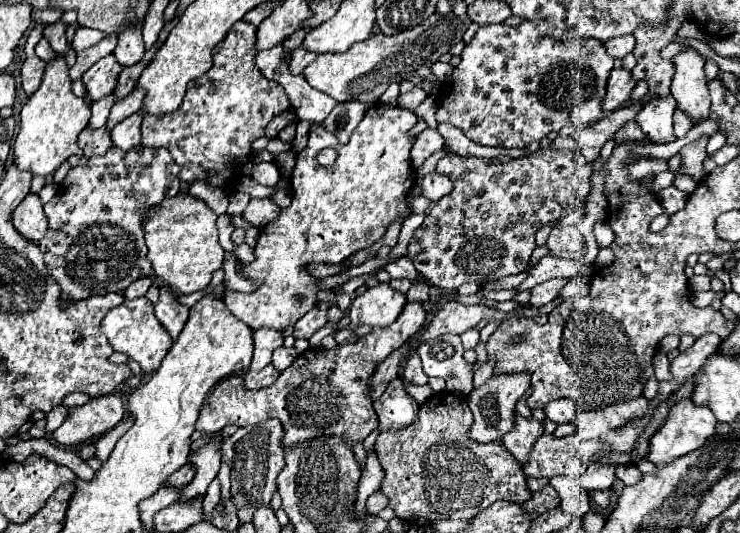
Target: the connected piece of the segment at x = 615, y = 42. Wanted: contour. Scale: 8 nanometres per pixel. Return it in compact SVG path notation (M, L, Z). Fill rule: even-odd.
M632 35L614 37L614 39L610 39L610 41L604 43L606 53L608 53L612 59L624 59L628 53L634 51L634 45L636 45L636 39L634 39Z

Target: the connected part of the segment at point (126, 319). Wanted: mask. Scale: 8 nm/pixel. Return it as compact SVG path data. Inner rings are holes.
M138 297L134 301L126 299L122 305L110 309L102 321L102 331L106 333L114 351L122 351L130 359L138 361L144 373L154 373L172 345L170 335L166 333L166 329L160 325L160 321L154 315L154 305L146 297Z

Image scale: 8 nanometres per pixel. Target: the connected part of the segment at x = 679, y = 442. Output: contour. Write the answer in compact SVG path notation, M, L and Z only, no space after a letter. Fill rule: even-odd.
M680 401L670 411L666 423L658 429L658 433L650 441L650 453L648 459L654 465L668 465L678 457L684 457L696 449L702 449L714 435L716 435L716 417L706 407L696 407L692 401Z

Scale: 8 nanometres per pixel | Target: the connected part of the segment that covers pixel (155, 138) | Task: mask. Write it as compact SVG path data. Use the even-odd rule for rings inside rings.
M236 21L230 33L220 41L214 51L212 51L212 69L194 81L190 81L184 101L178 111L166 115L166 117L144 117L142 121L142 145L144 147L164 147L170 151L174 161L180 165L180 181L186 181L192 185L194 181L206 181L210 187L222 189L222 191L234 191L238 185L240 177L234 177L244 159L252 155L252 143L254 139L264 135L264 129L268 121L286 111L288 97L276 81L270 81L258 73L258 67L254 65L254 33L256 27L250 25L248 21Z

